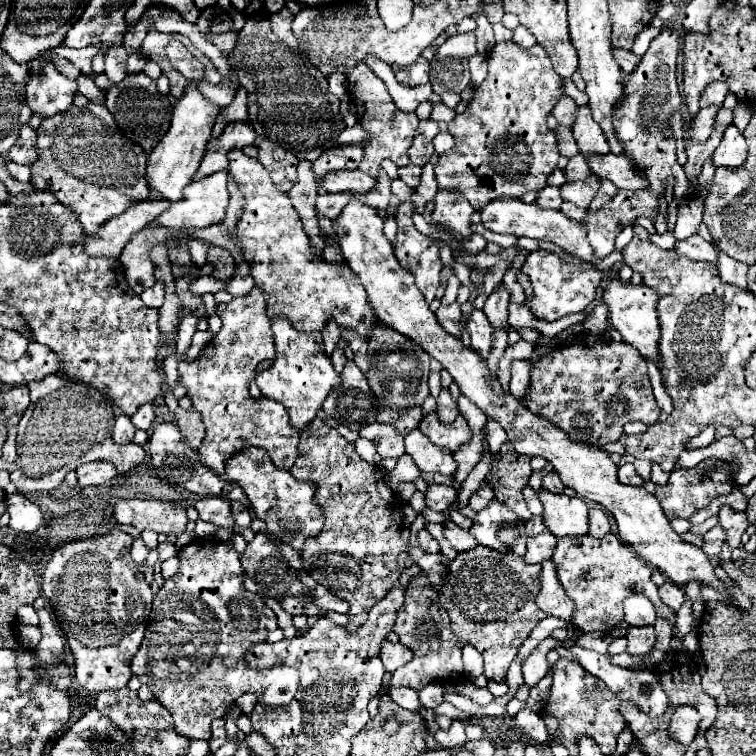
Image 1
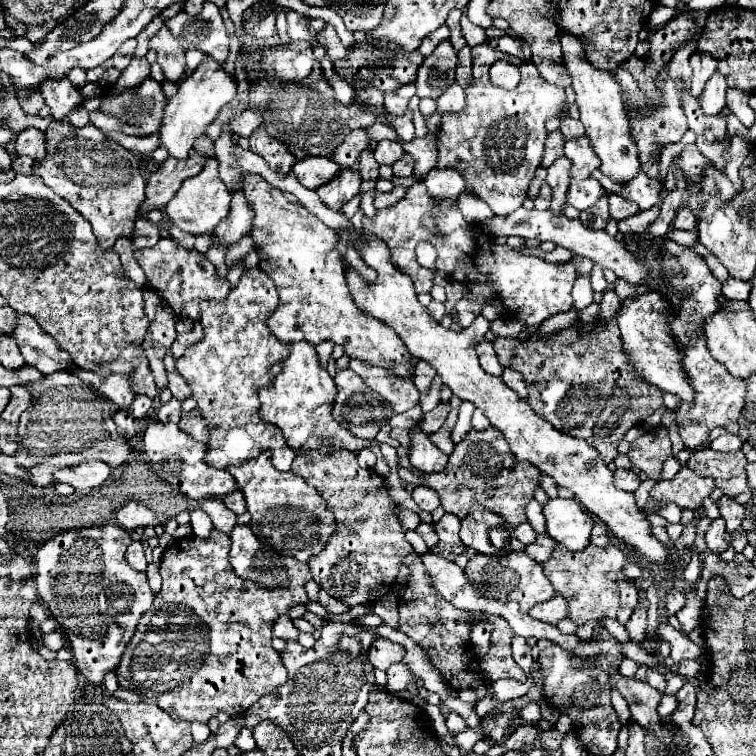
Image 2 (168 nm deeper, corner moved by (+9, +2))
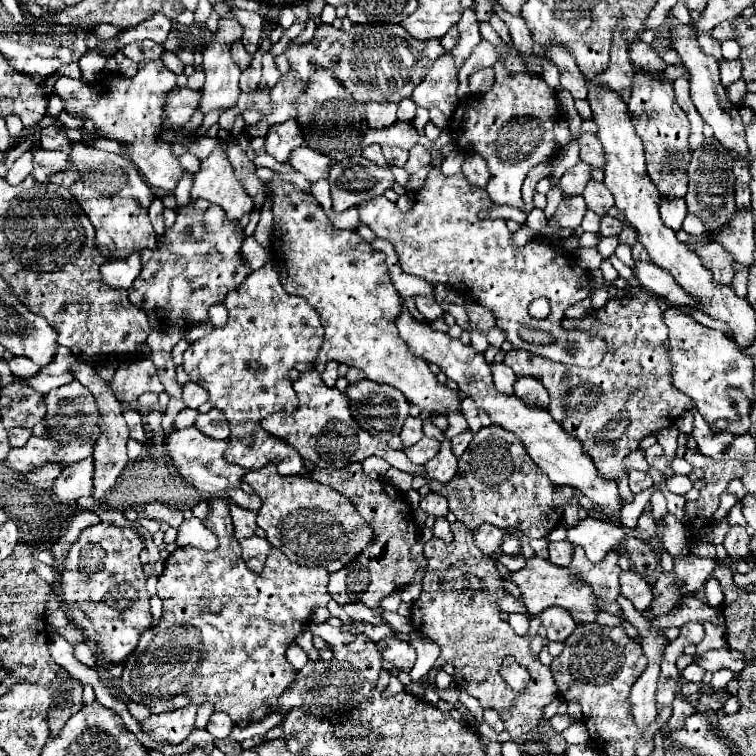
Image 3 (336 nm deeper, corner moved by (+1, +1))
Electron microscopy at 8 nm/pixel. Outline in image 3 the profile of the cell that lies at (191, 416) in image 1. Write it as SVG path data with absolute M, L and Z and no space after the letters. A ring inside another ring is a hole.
M210 410L206 414L200 414L194 426L198 430L206 432L208 436L214 436L214 438L220 438L220 440L226 440L230 436L228 422L226 422L224 414L220 414L220 410Z

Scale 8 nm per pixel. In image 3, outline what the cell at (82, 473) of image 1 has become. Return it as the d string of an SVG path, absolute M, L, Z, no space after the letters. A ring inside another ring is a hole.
M88 456L64 468L62 474L54 480L52 490L62 502L74 502L80 496L92 496L94 494L94 458Z

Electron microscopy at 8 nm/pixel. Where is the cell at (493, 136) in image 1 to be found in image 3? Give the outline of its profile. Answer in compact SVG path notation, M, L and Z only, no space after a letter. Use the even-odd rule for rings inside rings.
M498 60L492 68L496 74L494 86L482 96L464 102L460 100L450 118L450 134L462 150L472 150L488 162L488 170L492 174L488 182L488 196L492 202L524 210L520 188L528 170L546 162L558 150L552 132L558 118L556 90L532 72L508 74L502 60Z

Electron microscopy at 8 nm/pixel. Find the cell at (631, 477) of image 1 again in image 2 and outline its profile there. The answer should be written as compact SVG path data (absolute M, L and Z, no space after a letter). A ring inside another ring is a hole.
M616 469L614 471L614 483L618 489L624 489L628 493L634 493L640 485L640 477L634 471L626 471L626 469Z

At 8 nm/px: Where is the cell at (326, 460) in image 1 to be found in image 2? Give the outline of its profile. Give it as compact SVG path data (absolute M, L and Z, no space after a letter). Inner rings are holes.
M298 451L292 463L292 473L316 487L334 511L338 523L338 531L330 537L326 549L308 563L312 579L320 585L320 589L326 589L348 607L360 603L372 605L380 595L388 593L398 575L400 561L412 553L410 543L404 541L398 507L388 495L384 477L358 467L356 453L352 451L334 451L330 455L320 455L318 451Z

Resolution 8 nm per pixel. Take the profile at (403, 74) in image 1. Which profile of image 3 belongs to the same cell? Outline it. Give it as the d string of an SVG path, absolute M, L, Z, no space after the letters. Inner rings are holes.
M322 24L316 30L310 44L290 46L286 50L286 54L290 58L290 66L294 70L294 80L278 80L278 84L270 93L272 113L264 116L258 124L246 126L250 136L264 136L270 124L282 123L291 118L296 118L296 110L294 110L292 102L298 98L298 92L306 86L310 74L318 66L334 70L336 78L350 92L354 92L356 86L376 84L376 90L380 92L380 96L376 94L378 102L396 102L398 104L402 98L410 98L412 90L426 76L426 70L434 64L434 58L438 58L438 54L446 52L438 40L418 42L418 40L410 38L408 32L400 24L386 24L386 26L356 24L356 26L352 26L352 30L354 32L342 32L342 30L334 30L328 24Z

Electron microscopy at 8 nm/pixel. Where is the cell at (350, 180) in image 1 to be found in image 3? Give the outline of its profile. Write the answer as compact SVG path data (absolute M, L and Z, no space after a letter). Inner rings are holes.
M300 146L298 150L294 150L294 154L290 156L290 164L296 168L296 172L300 172L308 182L318 182L322 178L326 178L332 160L308 146Z

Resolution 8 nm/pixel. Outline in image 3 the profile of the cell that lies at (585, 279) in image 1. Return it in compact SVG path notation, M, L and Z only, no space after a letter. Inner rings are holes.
M432 168L408 212L400 212L394 202L386 200L386 196L378 196L362 204L360 222L370 226L378 238L384 238L394 246L398 262L406 274L420 276L432 286L440 282L450 284L490 308L496 316L496 326L506 332L506 338L514 348L524 348L556 360L556 342L566 340L568 344L576 344L576 348L572 356L562 356L562 362L568 364L576 360L574 364L596 366L602 360L602 340L590 338L586 332L564 332L558 324L564 318L566 308L588 298L589 275L586 270L580 270L566 256L554 254L548 244L530 242L522 248L514 246L510 242L512 232L506 228L504 220L478 218L478 212L490 204L486 190L470 186L462 172L446 178L438 168ZM536 298L546 298L550 302L550 322L530 318L528 304ZM522 326L546 330L556 342L548 346L528 344L520 338Z

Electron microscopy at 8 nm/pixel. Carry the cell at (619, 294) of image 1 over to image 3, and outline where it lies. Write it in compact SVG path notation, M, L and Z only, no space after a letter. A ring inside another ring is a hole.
M670 306L664 312L664 322L670 330L668 358L672 364L674 386L694 400L694 404L698 406L698 412L704 416L708 424L716 422L718 418L738 418L738 412L734 410L730 398L726 396L726 388L738 386L744 390L750 402L754 400L752 358L748 354L742 354L738 346L734 346L734 340L728 338L724 332L706 328L700 322L696 322L686 308Z

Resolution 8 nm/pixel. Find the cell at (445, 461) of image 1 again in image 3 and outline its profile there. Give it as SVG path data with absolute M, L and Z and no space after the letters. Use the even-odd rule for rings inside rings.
M448 438L442 440L438 454L432 460L428 460L424 466L428 470L428 476L432 476L438 482L448 482L456 474L458 460L450 450L450 440Z

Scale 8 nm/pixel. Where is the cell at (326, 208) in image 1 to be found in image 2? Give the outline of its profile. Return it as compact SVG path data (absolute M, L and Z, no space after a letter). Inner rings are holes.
M342 169L342 173L338 173L338 177L330 179L326 185L318 187L318 197L320 201L334 209L334 211L340 211L342 205L346 201L350 201L358 191L360 191L360 183L362 183L362 177L360 177L360 171L356 169Z

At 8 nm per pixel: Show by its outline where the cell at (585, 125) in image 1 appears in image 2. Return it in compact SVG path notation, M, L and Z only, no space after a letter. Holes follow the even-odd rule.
M586 137L566 141L564 155L572 161L570 177L574 179L586 179L594 169L598 169L598 157L594 155L594 149L590 147L590 141Z

